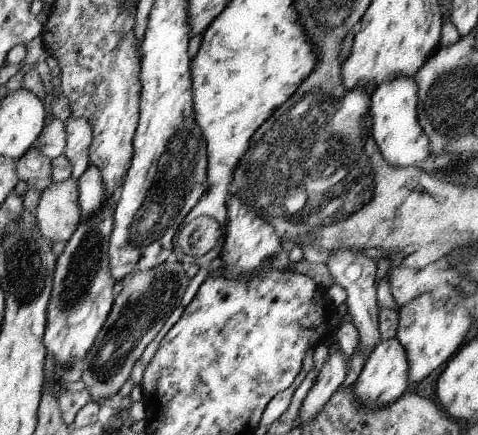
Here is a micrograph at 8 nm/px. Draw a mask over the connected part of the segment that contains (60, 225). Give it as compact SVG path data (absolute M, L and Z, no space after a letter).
M77 177L52 182L44 188L36 206L38 228L46 240L66 242L82 219Z

